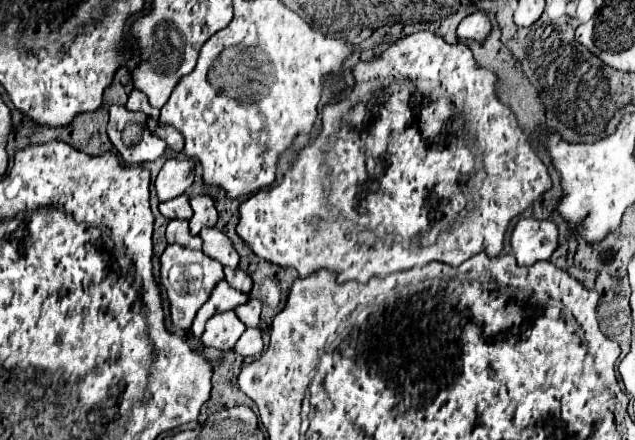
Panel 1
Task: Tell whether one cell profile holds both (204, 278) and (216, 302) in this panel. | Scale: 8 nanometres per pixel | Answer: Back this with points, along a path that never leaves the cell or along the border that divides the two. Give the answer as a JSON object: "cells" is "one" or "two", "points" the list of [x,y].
{"cells":"two","points":[[190,329],[197,311],[209,300],[215,285],[219,281],[224,280]]}

